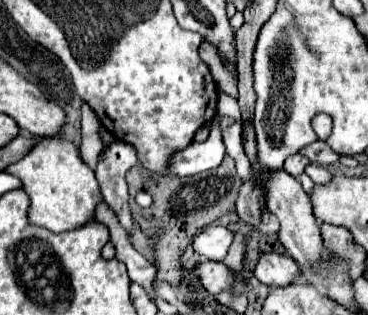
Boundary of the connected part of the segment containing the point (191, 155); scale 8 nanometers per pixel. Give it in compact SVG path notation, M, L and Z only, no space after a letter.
M216 117L216 123L212 125L210 137L204 143L190 143L190 147L178 151L174 159L170 161L170 171L174 175L190 177L198 175L202 171L210 171L218 167L226 155L226 147L222 141L222 133L218 129L220 117Z

